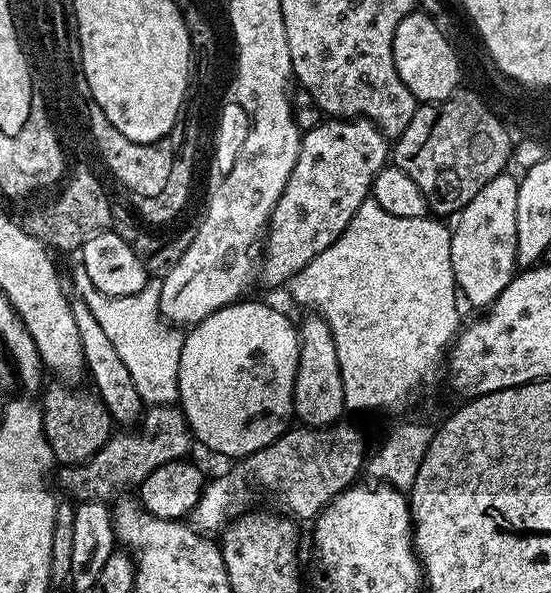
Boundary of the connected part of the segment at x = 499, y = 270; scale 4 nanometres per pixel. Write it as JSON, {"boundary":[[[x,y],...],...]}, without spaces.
{"boundary":[[[505,173],[494,177],[494,181],[486,181],[482,189],[478,189],[474,201],[470,201],[455,216],[452,227],[452,244],[450,245],[450,265],[454,269],[454,277],[463,302],[472,307],[487,309],[502,289],[510,285],[513,275],[517,274],[516,246],[518,245],[518,213],[520,212],[520,185],[517,176]]]}

